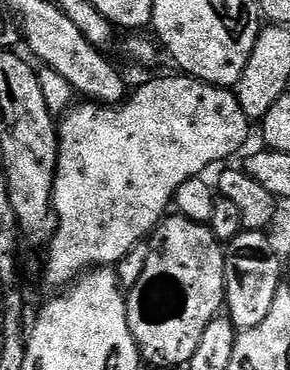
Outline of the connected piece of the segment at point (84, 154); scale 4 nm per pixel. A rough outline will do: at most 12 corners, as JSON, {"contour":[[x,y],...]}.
{"contour":[[153,78],[60,119],[56,288],[113,268],[237,154],[236,93]]}

